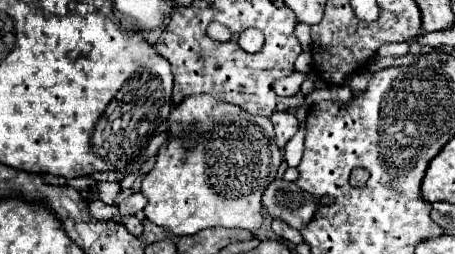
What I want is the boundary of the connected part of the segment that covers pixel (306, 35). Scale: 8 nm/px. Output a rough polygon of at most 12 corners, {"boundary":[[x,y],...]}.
{"boundary":[[298,23],[296,37],[302,49],[310,51],[310,25]]}

